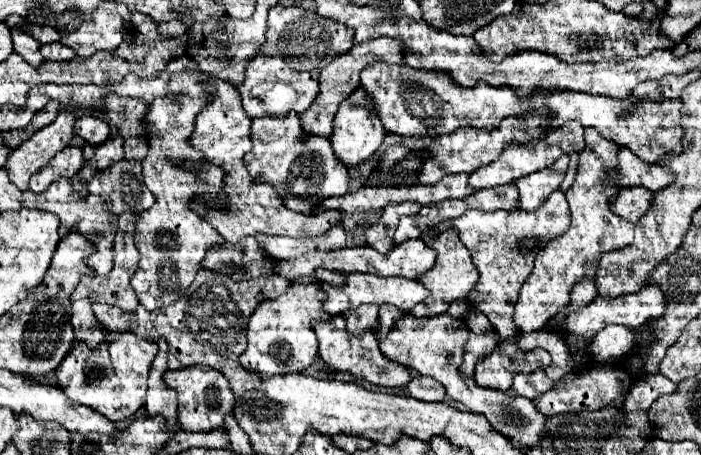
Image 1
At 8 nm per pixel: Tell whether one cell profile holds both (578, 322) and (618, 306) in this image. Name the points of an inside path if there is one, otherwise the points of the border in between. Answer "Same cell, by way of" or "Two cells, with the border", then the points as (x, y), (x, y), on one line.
Same cell, by way of (584, 320)

